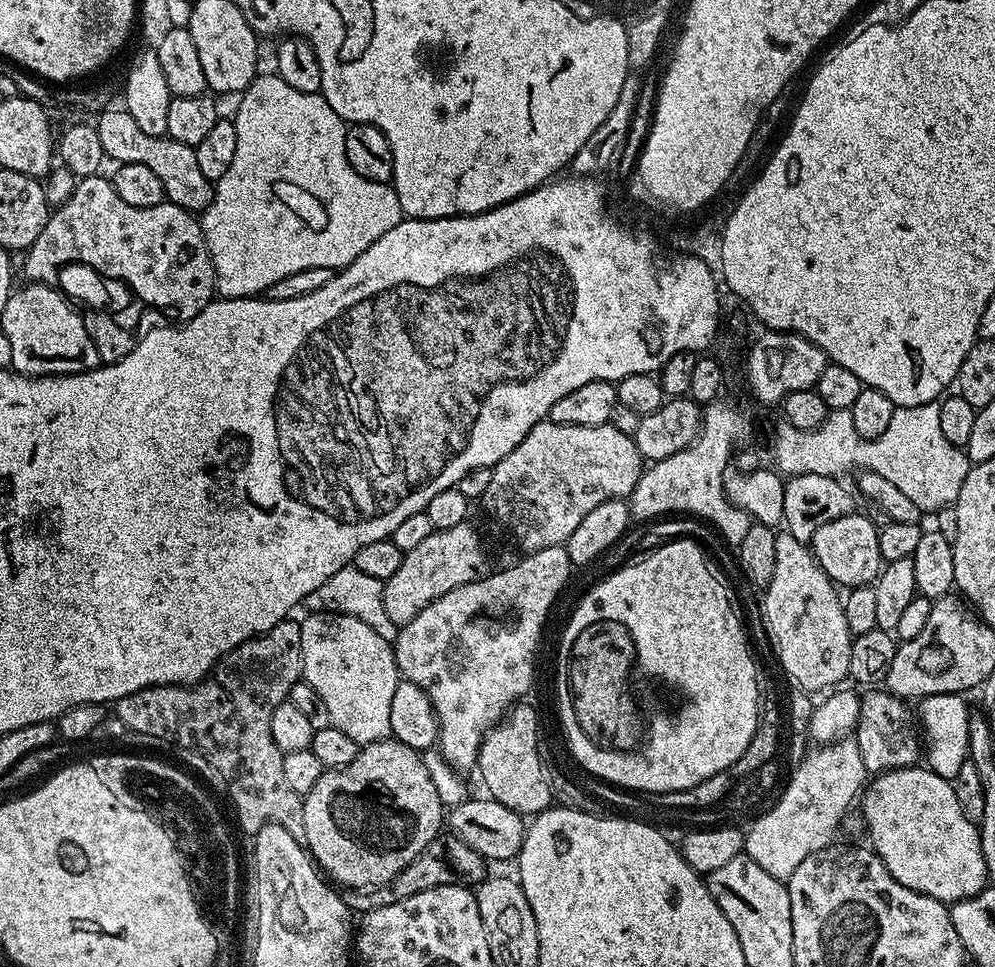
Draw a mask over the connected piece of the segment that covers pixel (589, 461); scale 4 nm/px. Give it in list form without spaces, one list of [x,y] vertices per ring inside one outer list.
[[[541,422],[533,426],[530,434],[492,465],[490,486],[482,497],[482,505],[516,539],[521,553],[537,552],[550,546],[564,546],[582,523],[582,518],[596,506],[607,500],[624,500],[631,496],[634,486],[640,480],[640,473],[646,467],[633,437],[622,434],[609,422],[602,426],[562,426]]]

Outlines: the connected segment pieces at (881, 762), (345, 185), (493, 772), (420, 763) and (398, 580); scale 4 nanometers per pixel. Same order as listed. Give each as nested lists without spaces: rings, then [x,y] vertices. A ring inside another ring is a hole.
[[[887,690],[865,692],[868,693],[860,696],[860,717],[856,719],[854,739],[866,770],[869,774],[879,774],[913,767],[922,756],[922,736],[913,709],[911,712],[908,709],[911,707],[901,697]]]
[[[257,74],[245,92],[239,93],[238,100],[240,105],[236,108],[236,116],[234,115],[234,123],[238,130],[238,147],[234,154],[234,162],[230,162],[230,170],[226,170],[226,174],[222,174],[222,178],[215,181],[212,200],[199,217],[200,226],[204,230],[204,241],[216,271],[216,292],[221,297],[256,298],[267,293],[268,288],[274,286],[274,282],[286,278],[286,274],[310,270],[314,266],[342,269],[350,262],[354,262],[358,254],[370,250],[370,246],[374,246],[374,242],[378,242],[378,238],[382,238],[386,230],[394,230],[394,226],[398,226],[400,221],[405,219],[402,206],[398,202],[398,194],[391,183],[370,182],[362,178],[362,174],[358,174],[354,166],[350,166],[350,161],[346,159],[346,122],[332,109],[330,102],[326,102],[326,98],[320,92],[294,90],[294,86],[286,86],[286,82],[282,82],[282,78],[278,75]]]
[[[520,702],[509,709],[508,715],[491,728],[483,738],[483,744],[479,748],[479,758],[476,770],[479,770],[482,782],[488,790],[487,795],[508,809],[514,810],[521,816],[533,816],[551,807],[553,803],[552,787],[548,770],[545,770],[538,746],[538,714],[528,705],[528,702]]]
[[[389,738],[363,745],[350,766],[327,769],[318,778],[314,790],[304,797],[303,843],[329,881],[345,884],[343,887],[348,890],[377,888],[390,882],[394,874],[414,862],[428,843],[441,835],[446,805],[438,798],[438,790],[434,790],[424,762],[425,757],[417,749]]]
[[[465,522],[450,530],[434,530],[414,550],[404,553],[402,566],[384,583],[384,604],[390,622],[403,626],[408,624],[434,598],[450,594],[463,584],[480,580],[489,571],[488,556],[480,536]]]

